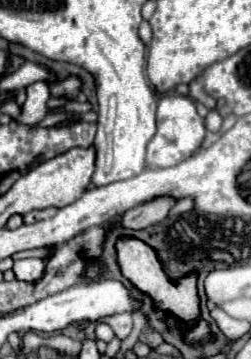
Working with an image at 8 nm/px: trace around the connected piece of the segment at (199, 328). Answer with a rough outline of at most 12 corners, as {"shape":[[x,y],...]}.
{"shape":[[144,241],[116,243],[124,277],[156,307],[198,321],[188,343],[212,337],[200,319],[196,275],[172,283]]}

